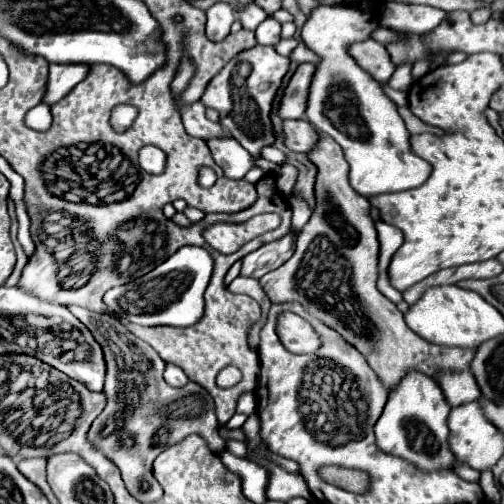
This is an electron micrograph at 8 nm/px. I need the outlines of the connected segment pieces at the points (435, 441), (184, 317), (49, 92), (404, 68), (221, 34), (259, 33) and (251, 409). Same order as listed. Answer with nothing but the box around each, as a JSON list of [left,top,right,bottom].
[[375,372,455,472],[103,246,213,328],[43,64,89,106],[389,64,413,92],[207,2,235,42],[255,18,281,46],[237,392,257,416]]

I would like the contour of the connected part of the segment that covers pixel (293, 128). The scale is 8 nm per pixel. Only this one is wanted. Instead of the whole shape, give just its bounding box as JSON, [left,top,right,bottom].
[283,120,317,152]

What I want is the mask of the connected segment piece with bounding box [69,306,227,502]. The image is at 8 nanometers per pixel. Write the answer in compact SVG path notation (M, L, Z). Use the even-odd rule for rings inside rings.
M71 306L69 310L73 312L73 316L77 316L77 320L81 320L91 330L93 338L101 344L101 348L105 352L105 362L107 362L107 378L105 378L105 390L103 390L107 396L107 406L91 426L91 432L89 432L91 442L97 446L97 450L101 450L109 460L115 462L115 466L121 470L123 482L133 498L137 498L141 502L155 502L163 496L163 488L161 488L161 484L157 484L157 480L153 476L153 460L165 448L181 442L185 436L201 434L209 442L209 448L213 452L221 454L223 450L227 450L225 440L219 436L219 422L215 416L213 398L199 384L187 382L183 388L171 388L163 380L165 362L157 356L157 352L151 346L143 344L139 338L131 336L123 326L113 324L111 314L99 314L99 312L79 308L79 306Z

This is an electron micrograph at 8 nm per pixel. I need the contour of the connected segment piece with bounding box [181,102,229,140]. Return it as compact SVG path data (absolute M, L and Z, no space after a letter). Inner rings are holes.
M201 102L183 106L181 116L183 116L183 124L185 124L187 134L191 134L191 136L209 140L209 136L225 136L225 134L229 134L221 124L209 122L205 118L205 106Z

